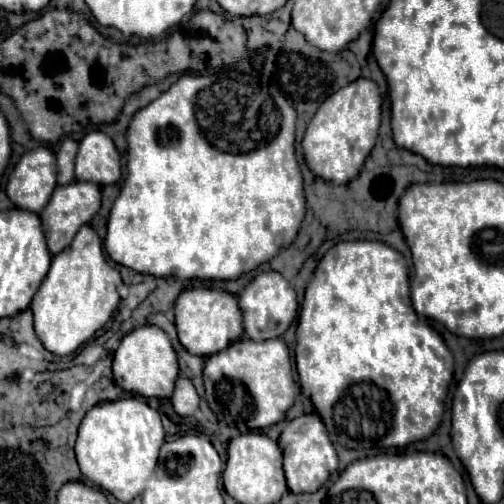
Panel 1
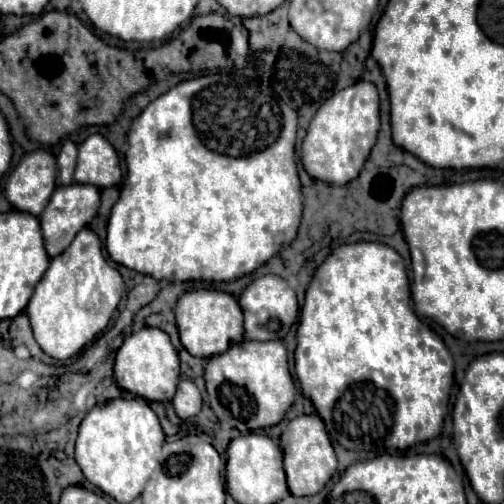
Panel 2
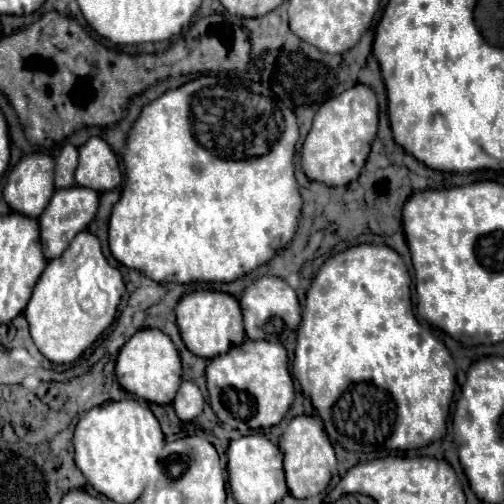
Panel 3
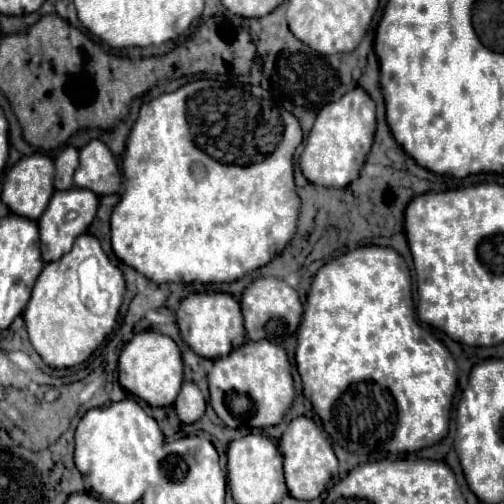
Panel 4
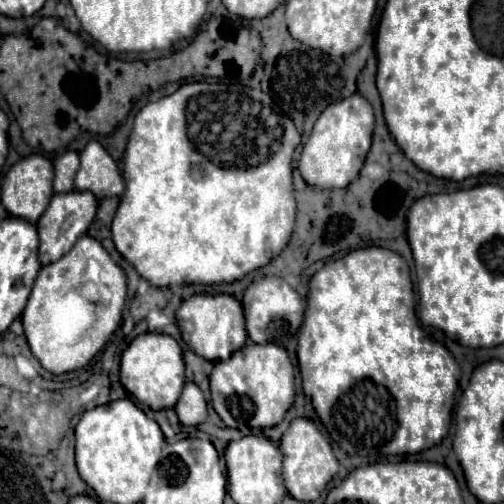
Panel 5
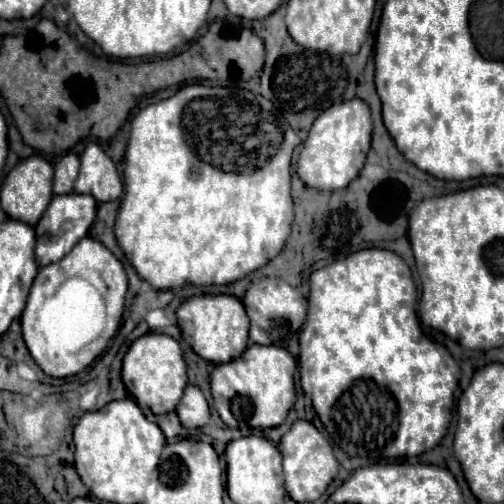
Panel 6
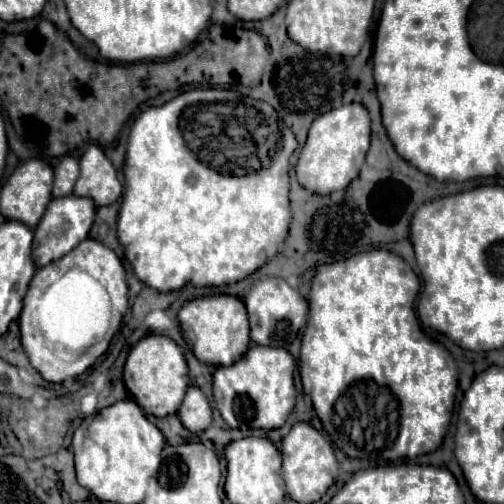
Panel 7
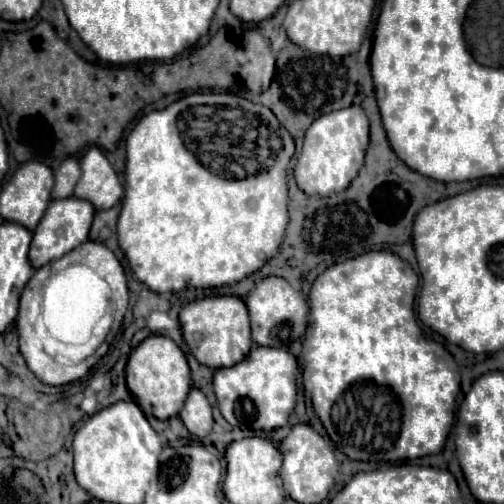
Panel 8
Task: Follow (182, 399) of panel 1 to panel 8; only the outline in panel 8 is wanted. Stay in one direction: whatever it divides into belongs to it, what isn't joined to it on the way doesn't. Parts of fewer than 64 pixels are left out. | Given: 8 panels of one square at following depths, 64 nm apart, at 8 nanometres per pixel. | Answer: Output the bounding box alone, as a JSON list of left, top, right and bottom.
[180,388,214,438]

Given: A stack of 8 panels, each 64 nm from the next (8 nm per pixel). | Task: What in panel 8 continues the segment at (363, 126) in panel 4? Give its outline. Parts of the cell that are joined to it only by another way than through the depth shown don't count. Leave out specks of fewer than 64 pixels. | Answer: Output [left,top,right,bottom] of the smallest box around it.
[294,104,368,196]

